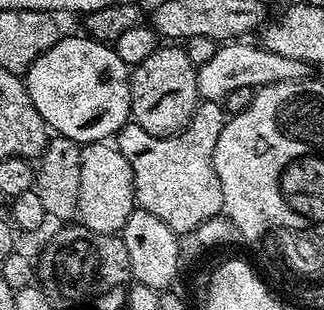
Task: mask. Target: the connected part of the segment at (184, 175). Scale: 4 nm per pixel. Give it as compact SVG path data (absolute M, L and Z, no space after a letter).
M207 100L198 103L197 112L187 127L175 136L152 136L132 122L122 126L115 143L123 158L131 162L136 207L155 214L155 218L167 222L178 234L195 230L195 226L207 222L207 218L222 215L223 186L219 186L219 174L215 174L213 155L226 119L224 107L218 101Z

